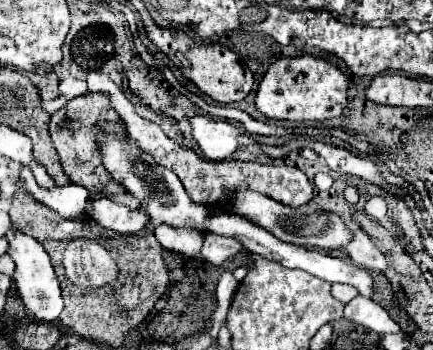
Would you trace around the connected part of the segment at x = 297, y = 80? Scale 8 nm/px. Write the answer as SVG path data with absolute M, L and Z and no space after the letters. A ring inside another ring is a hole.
M312 54L276 60L264 74L256 92L256 108L266 118L274 120L326 120L342 116L346 104L348 76L334 62Z

